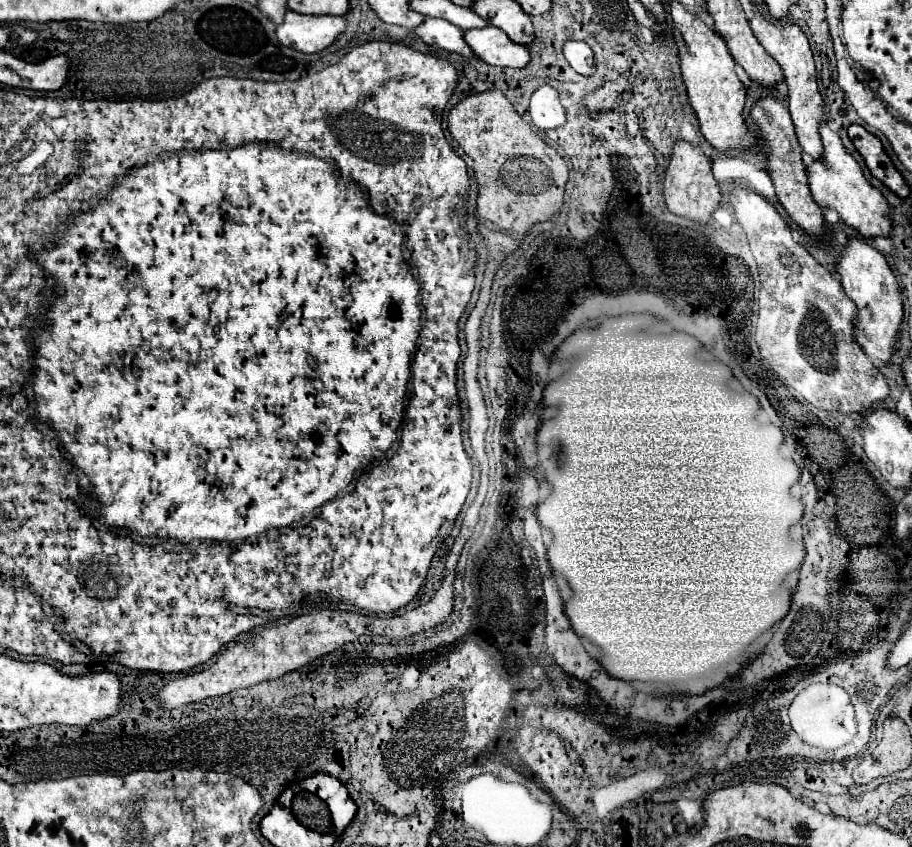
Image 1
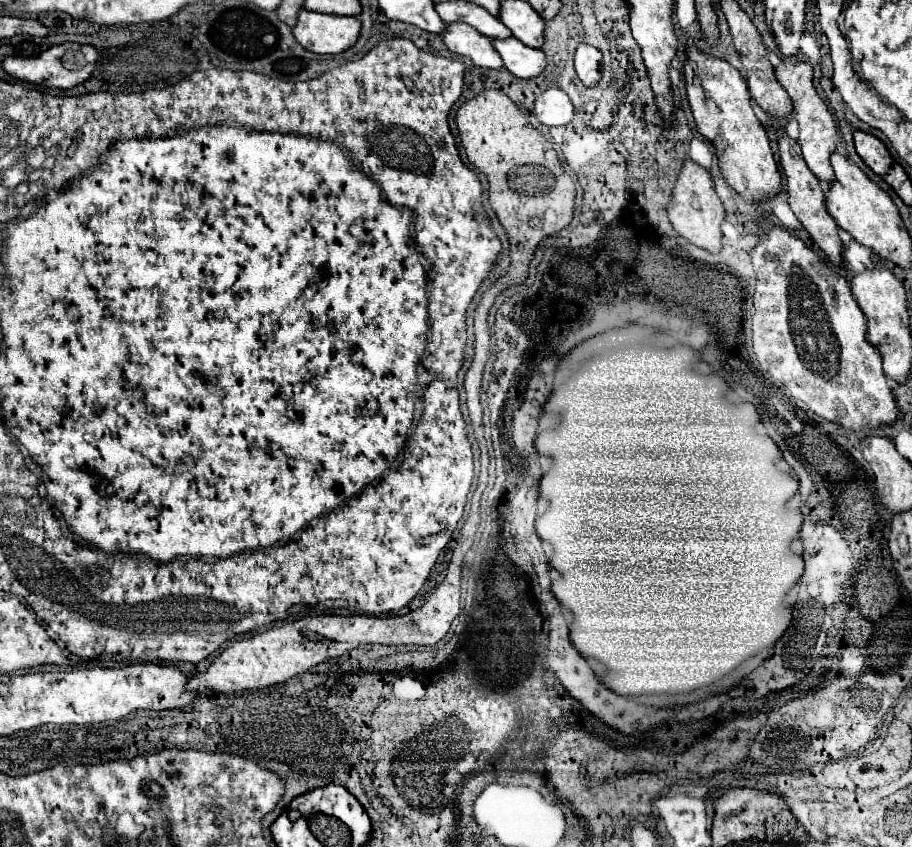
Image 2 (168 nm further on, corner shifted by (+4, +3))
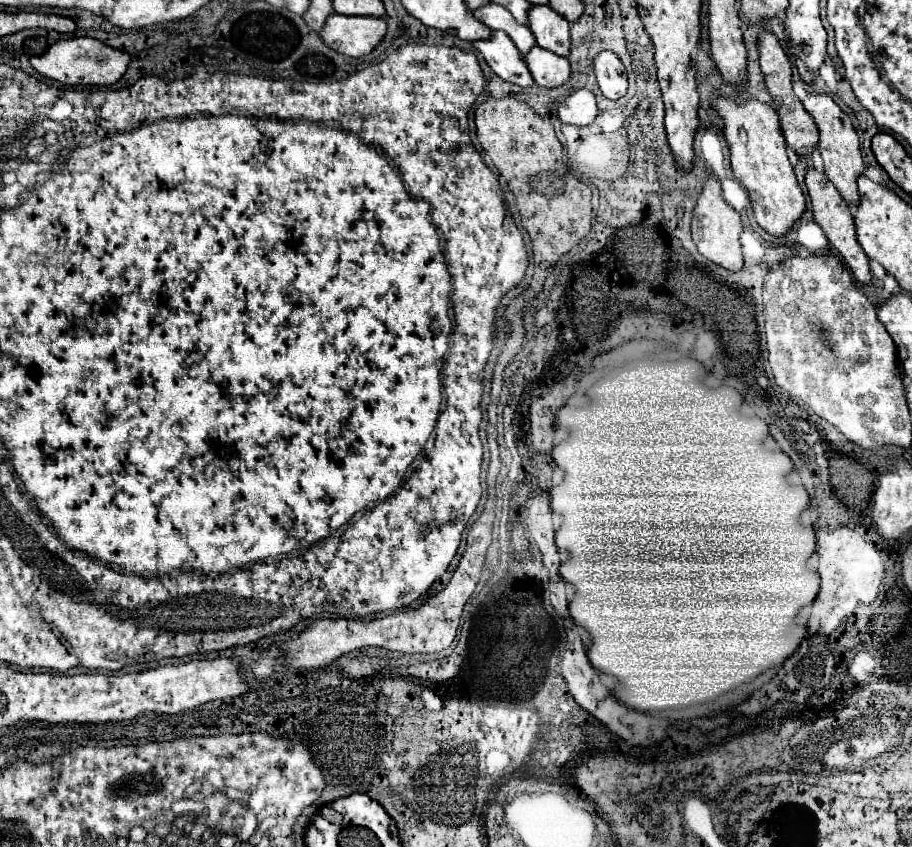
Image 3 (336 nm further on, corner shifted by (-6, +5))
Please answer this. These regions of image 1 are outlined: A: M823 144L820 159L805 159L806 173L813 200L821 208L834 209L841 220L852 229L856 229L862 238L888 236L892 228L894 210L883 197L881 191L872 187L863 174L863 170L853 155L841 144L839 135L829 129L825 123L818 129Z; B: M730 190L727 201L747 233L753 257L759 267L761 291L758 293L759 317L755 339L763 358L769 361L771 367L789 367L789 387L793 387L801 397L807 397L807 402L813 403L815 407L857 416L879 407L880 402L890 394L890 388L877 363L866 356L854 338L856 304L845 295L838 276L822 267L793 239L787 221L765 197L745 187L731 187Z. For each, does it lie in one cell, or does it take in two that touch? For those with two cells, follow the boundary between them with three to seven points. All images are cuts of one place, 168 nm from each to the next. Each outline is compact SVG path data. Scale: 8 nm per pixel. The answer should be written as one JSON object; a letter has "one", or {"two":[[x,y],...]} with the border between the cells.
{"A":"one","B":"one"}

